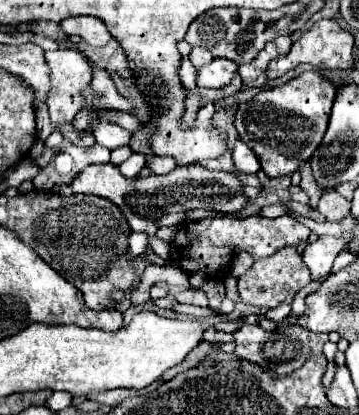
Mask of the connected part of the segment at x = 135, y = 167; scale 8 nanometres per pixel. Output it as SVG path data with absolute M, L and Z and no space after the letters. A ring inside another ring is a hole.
M134 153L130 159L126 159L124 163L120 163L120 165L118 165L118 171L120 171L122 175L130 177L130 179L138 177L138 173L140 173L140 153Z

